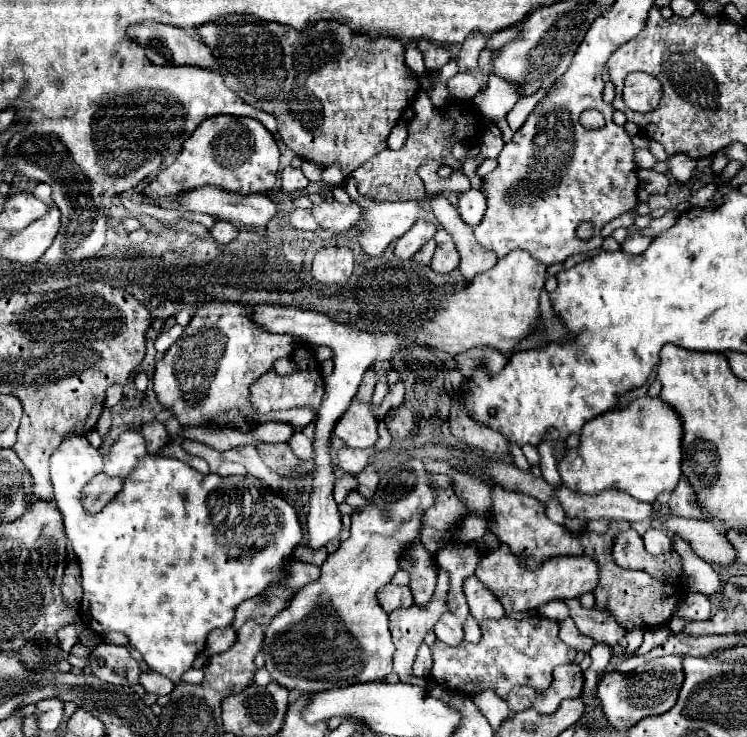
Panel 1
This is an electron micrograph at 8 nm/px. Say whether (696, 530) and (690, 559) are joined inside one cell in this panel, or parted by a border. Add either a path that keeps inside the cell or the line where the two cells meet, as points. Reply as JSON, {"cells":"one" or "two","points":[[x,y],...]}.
{"cells":"two","points":[[671,537],[674,534],[680,535],[685,541],[687,541],[687,543],[689,543],[691,549],[702,560],[706,560],[710,563]]}

